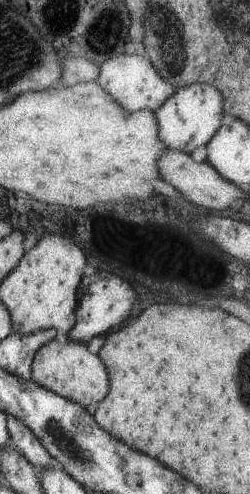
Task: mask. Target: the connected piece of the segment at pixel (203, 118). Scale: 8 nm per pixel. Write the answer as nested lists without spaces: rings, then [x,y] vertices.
[[[191,83],[176,89],[153,112],[157,136],[167,149],[175,149],[188,155],[217,132],[226,116],[221,110],[221,94],[213,85]]]

